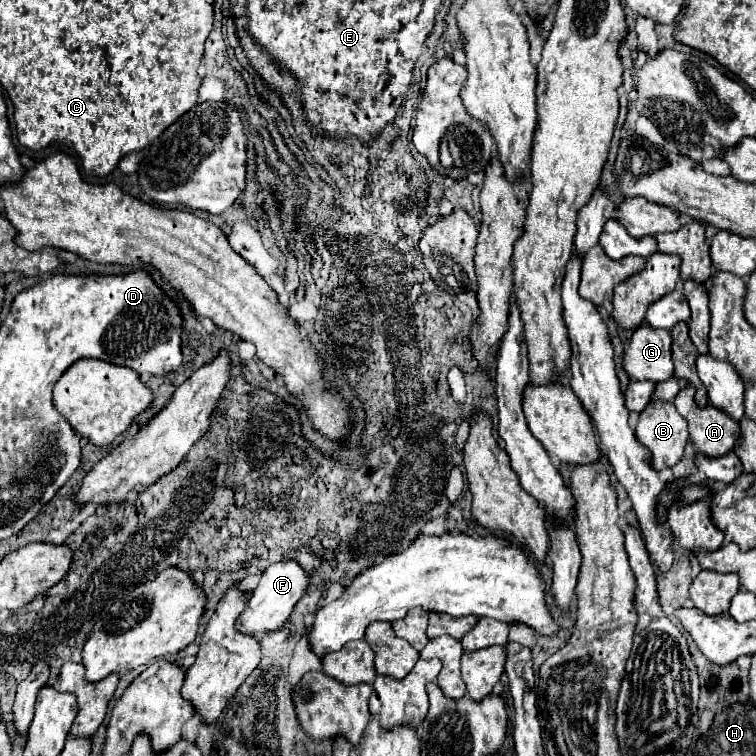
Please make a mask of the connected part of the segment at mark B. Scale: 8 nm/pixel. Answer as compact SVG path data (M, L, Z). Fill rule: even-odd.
M650 402L638 418L636 438L648 448L656 472L680 462L688 442L688 424L672 402Z

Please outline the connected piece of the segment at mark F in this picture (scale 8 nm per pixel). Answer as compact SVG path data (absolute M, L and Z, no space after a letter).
M282 560L272 564L260 578L260 584L256 586L256 590L252 590L250 600L248 600L248 608L246 612L240 616L240 632L246 634L254 634L260 636L268 630L276 630L282 628L284 622L290 618L294 606L298 604L298 600L304 596L304 592L310 586L310 574L296 562L296 560Z

